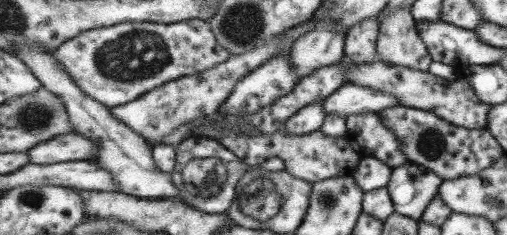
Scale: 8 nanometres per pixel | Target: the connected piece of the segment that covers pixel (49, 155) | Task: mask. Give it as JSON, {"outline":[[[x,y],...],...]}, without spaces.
{"outline":[[[71,132],[43,141],[28,150],[31,163],[57,164],[77,160],[90,160],[98,151],[98,144],[82,134]]]}

